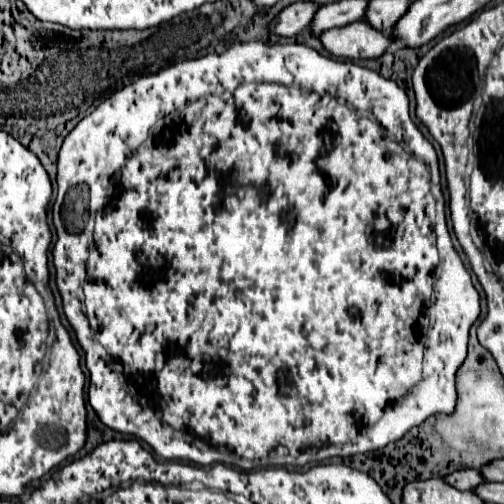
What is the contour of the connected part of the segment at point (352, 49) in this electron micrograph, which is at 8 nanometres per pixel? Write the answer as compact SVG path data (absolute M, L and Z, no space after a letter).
M358 20L342 28L332 28L320 36L322 46L336 58L378 58L392 44L392 36L374 30L370 24Z

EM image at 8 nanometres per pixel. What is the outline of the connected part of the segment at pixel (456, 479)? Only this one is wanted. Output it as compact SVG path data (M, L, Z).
M466 468L466 470L456 470L456 472L448 474L448 476L444 476L442 480L444 480L446 484L458 488L458 490L472 490L472 488L476 488L478 484L482 484L482 474L480 474L478 470Z

